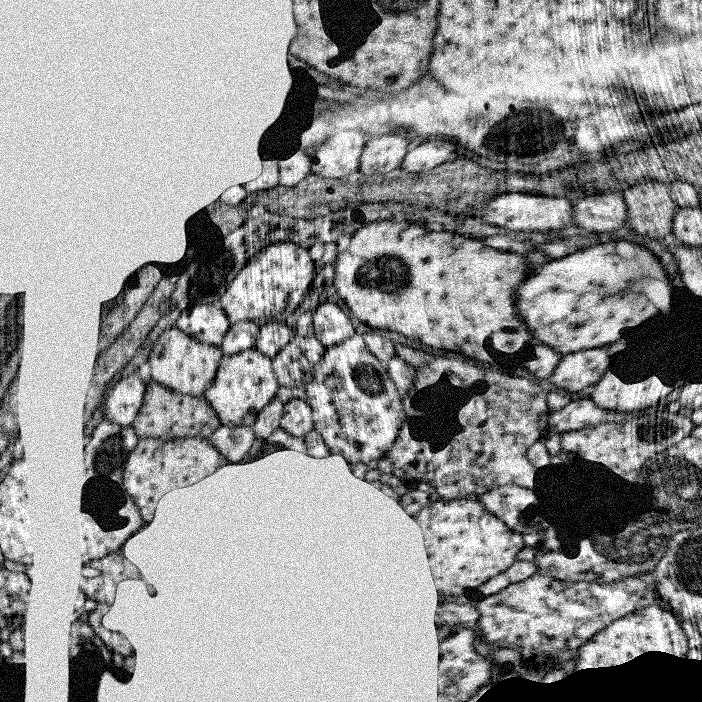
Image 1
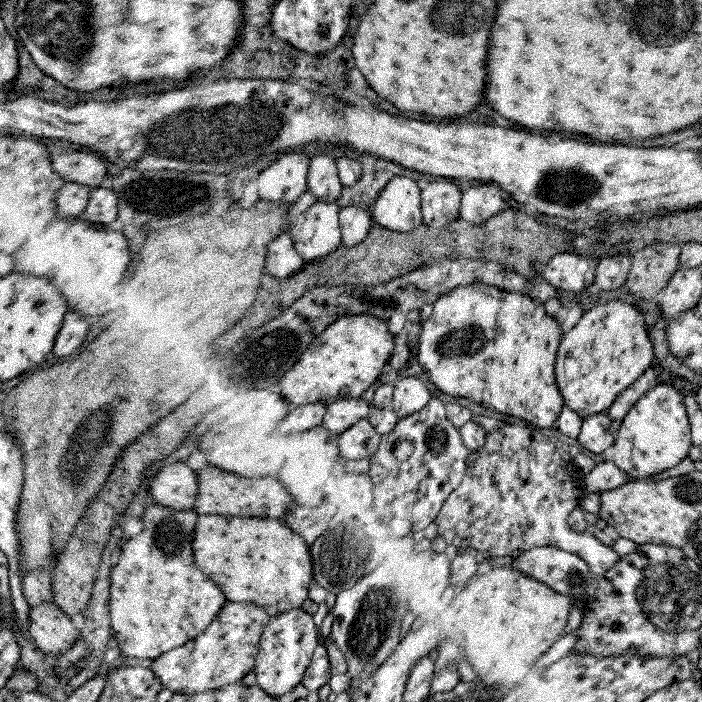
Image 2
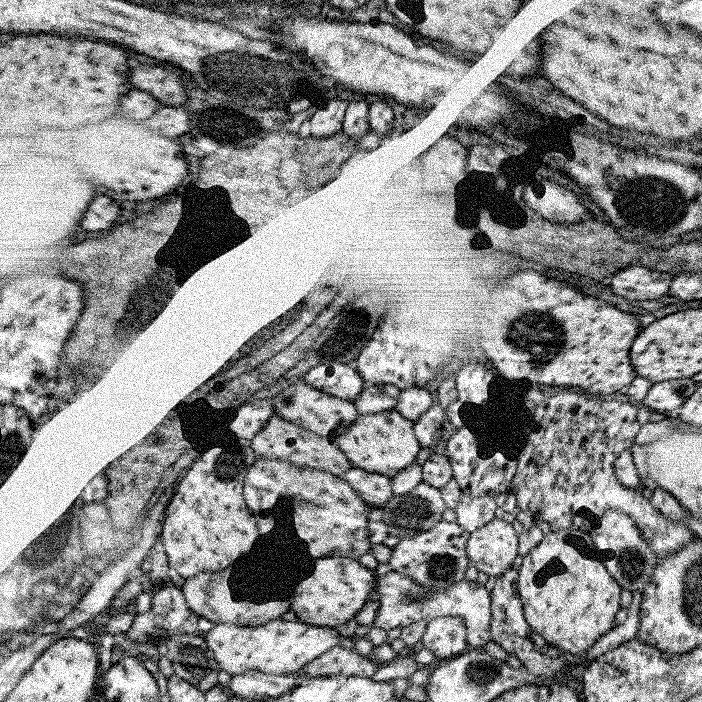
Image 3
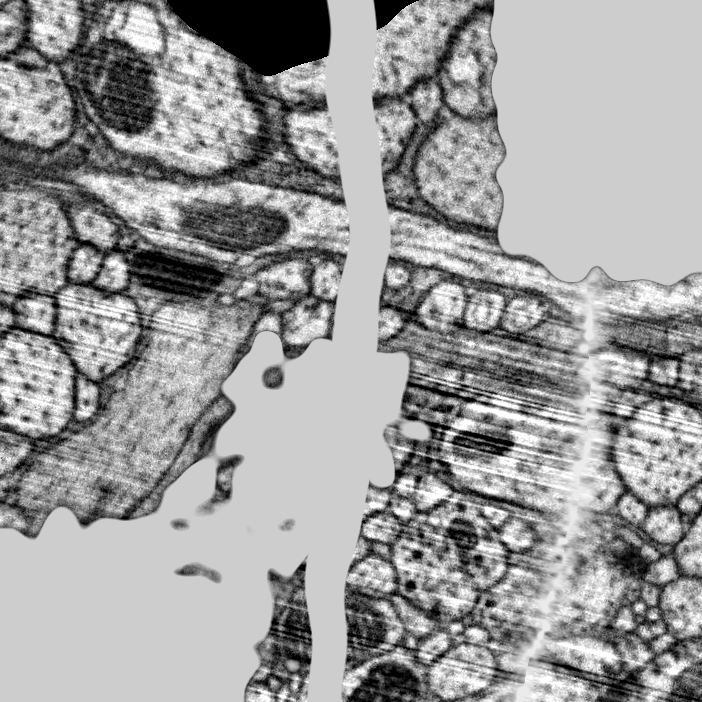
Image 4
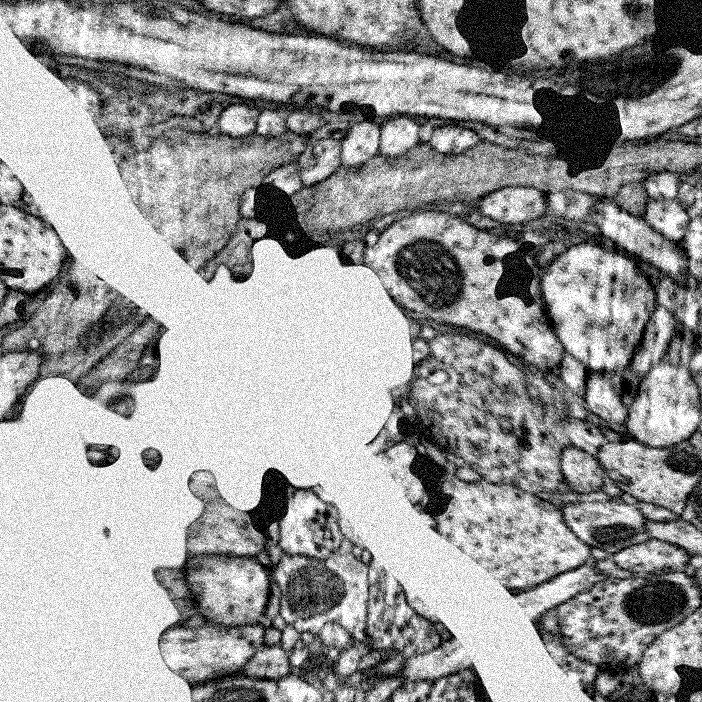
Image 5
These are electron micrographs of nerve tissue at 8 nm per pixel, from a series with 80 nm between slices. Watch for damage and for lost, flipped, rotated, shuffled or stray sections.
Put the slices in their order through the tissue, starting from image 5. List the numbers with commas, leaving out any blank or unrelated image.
5, 3, 1, 2, 4

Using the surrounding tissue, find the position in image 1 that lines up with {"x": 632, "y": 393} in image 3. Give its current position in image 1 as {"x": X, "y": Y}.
{"x": 533, "y": 368}

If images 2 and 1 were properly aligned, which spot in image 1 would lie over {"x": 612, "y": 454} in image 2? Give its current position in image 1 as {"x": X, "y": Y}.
{"x": 595, "y": 394}

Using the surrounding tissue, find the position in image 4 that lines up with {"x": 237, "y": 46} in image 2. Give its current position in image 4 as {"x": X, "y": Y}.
{"x": 241, "y": 148}

